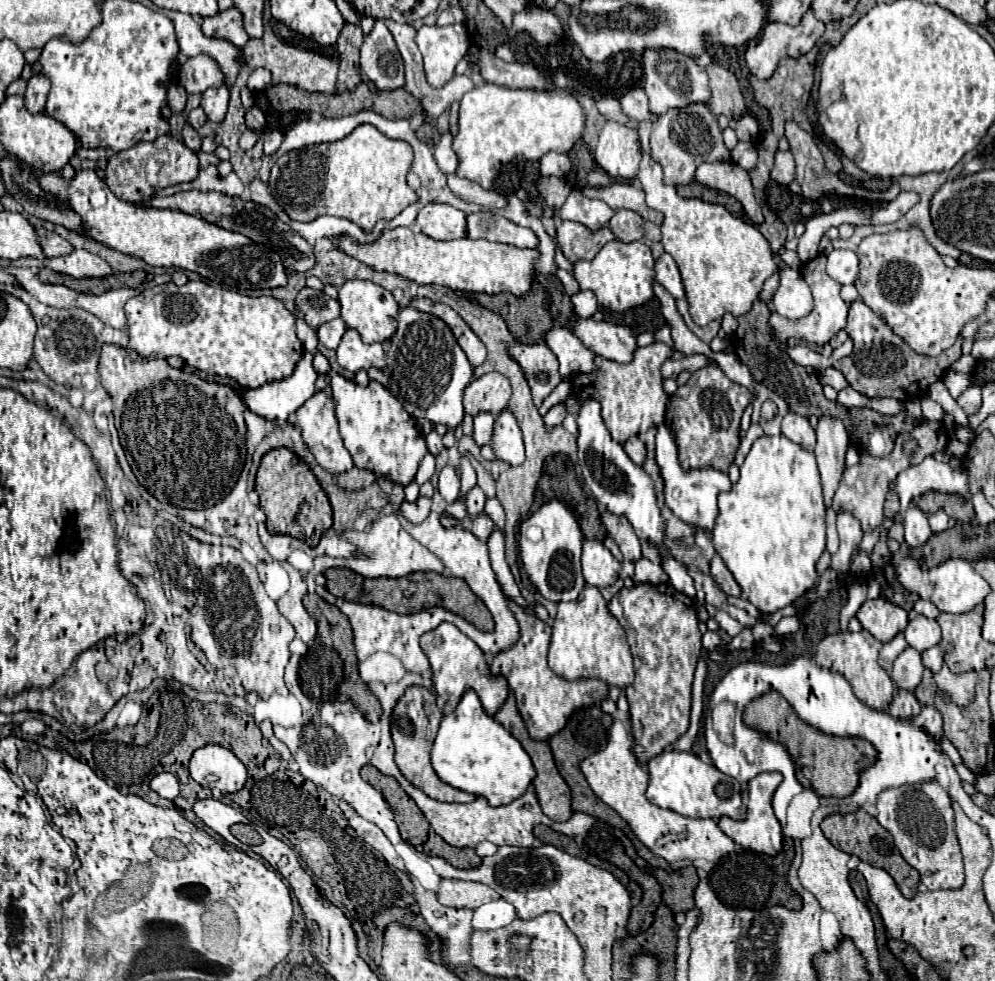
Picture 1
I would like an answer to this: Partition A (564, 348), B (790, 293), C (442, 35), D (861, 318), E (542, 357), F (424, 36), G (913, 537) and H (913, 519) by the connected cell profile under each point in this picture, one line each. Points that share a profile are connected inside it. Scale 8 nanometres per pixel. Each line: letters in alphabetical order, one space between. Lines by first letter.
A
B
C F
D
E
G H

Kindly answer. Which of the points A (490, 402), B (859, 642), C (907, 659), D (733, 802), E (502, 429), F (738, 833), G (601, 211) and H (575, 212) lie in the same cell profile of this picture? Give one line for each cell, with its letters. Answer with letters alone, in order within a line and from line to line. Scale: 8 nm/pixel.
A
B
C
D
E
F
G H

